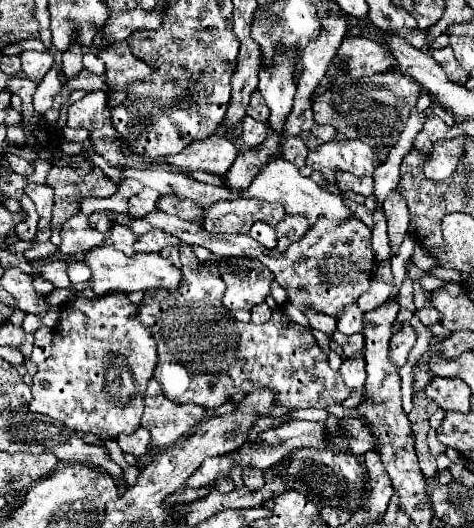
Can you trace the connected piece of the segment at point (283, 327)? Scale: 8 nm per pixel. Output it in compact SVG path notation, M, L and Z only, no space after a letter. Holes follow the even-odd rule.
M182 244L180 248L180 260L182 260L182 282L178 290L168 292L168 290L148 290L142 298L142 304L138 306L138 320L142 318L156 318L152 326L152 336L158 346L158 356L160 366L154 372L154 378L160 382L162 392L166 398L172 402L196 402L204 408L218 408L224 402L230 400L236 392L250 394L254 390L274 390L276 394L276 404L286 406L290 410L294 408L326 408L330 404L342 404L350 396L350 388L344 384L340 372L334 372L328 366L328 356L322 352L318 346L312 328L300 326L294 322L282 306L276 306L272 310L272 318L268 324L244 324L232 316L228 308L222 304L222 296L226 290L226 284L222 278L214 276L210 270L200 268L198 260L188 244ZM200 316L222 316L220 320L210 320L210 322L200 322Z

